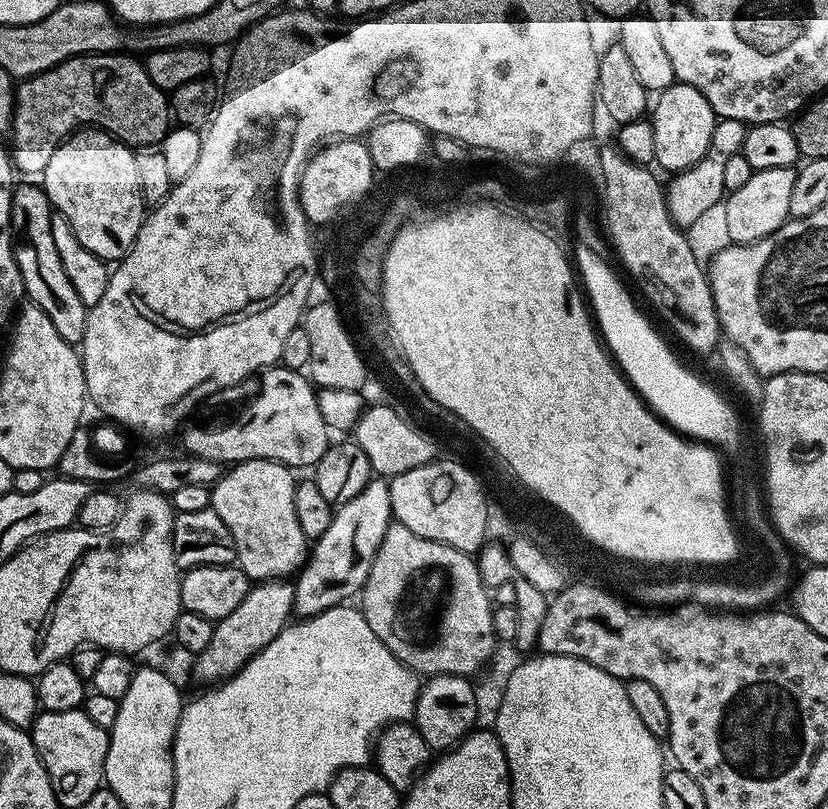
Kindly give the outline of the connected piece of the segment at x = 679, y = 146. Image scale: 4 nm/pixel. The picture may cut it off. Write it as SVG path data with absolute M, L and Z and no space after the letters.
M677 82L655 97L650 119L654 130L655 163L661 164L668 174L675 174L694 167L703 158L712 141L718 117L710 102L706 102L694 86Z

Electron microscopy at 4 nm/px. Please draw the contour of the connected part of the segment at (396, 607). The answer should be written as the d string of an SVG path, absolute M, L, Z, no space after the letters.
M392 522L386 530L359 600L359 607L370 630L378 634L380 641L397 659L421 677L475 677L475 672L491 658L492 651L498 647L492 621L494 600L489 585L480 577L479 563L469 553L460 552L430 538L422 538L401 524Z

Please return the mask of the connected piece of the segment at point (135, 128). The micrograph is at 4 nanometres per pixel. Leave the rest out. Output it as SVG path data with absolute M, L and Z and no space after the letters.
M128 54L75 56L56 68L21 80L10 133L15 171L25 172L28 178L39 177L54 150L85 126L114 134L115 139L129 146L156 146L170 131L170 100L150 82L143 63Z

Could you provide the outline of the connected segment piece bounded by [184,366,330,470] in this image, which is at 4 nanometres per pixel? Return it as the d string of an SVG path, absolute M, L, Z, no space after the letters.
M273 366L259 377L260 393L244 408L241 416L233 418L229 424L221 428L192 428L184 436L184 448L189 457L198 460L213 460L221 466L241 464L247 460L273 460L285 464L287 468L311 469L326 454L330 447L330 429L322 418L322 410L318 410L317 389L311 379L303 371L283 366Z

